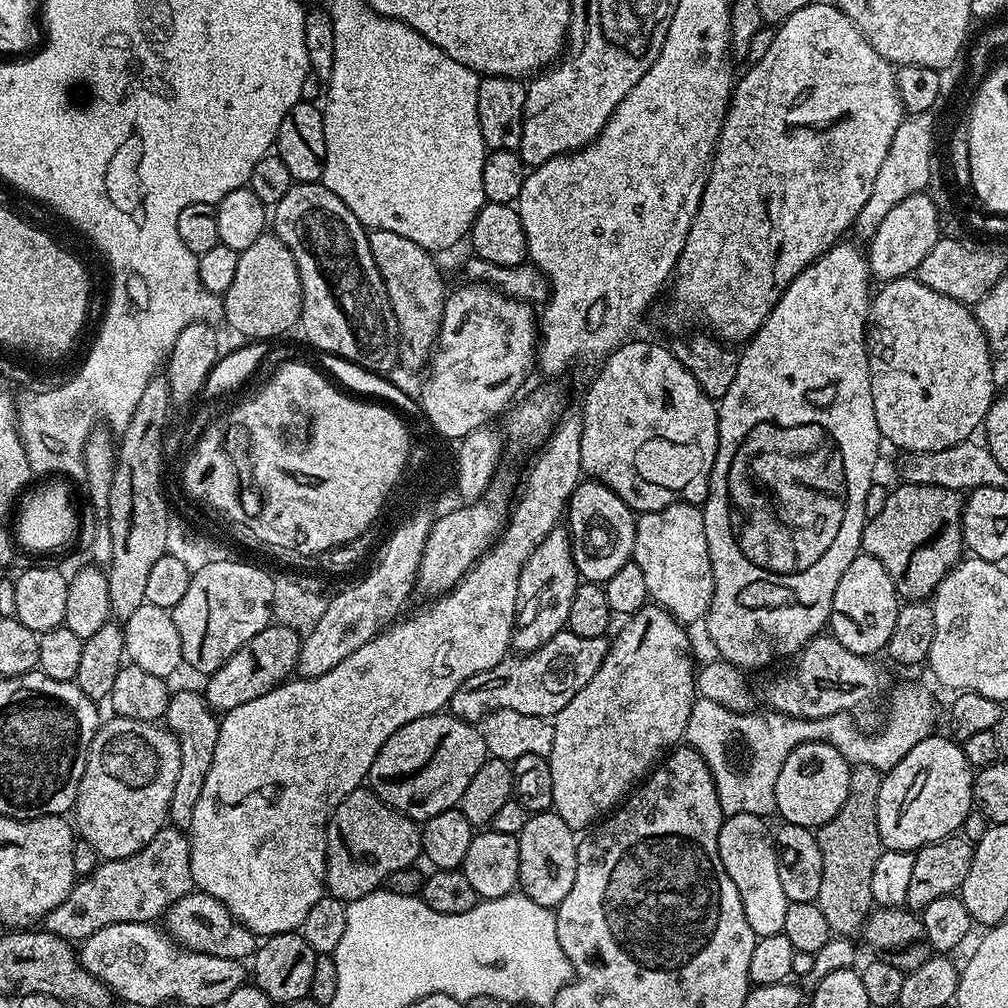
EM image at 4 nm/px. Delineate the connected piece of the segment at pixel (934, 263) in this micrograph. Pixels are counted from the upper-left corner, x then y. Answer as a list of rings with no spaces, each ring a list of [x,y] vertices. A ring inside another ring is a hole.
[[[942,238],[922,258],[915,270],[915,277],[921,280],[930,290],[938,290],[938,294],[946,294],[946,298],[954,298],[959,304],[974,306],[991,290],[994,282],[1006,270],[1004,256],[1000,252],[991,252],[988,248],[971,248],[960,240]]]

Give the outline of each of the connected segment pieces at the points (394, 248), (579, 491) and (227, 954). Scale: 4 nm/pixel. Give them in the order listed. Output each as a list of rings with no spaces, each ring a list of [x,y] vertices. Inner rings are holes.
[[[371,229],[368,241],[375,265],[378,266],[378,272],[386,286],[394,318],[398,318],[399,363],[405,364],[408,368],[423,369],[436,346],[436,336],[440,333],[446,295],[444,276],[434,262],[435,257],[402,234],[391,233],[390,230]]]
[[[584,478],[576,485],[568,500],[566,529],[572,540],[574,566],[585,581],[609,580],[614,578],[617,570],[630,563],[636,537],[636,517],[637,513],[602,481]]]
[[[193,890],[186,893],[174,906],[170,906],[162,917],[163,927],[177,945],[187,948],[189,952],[210,954],[214,958],[230,958],[231,960],[247,961],[258,947],[258,938],[210,894]]]

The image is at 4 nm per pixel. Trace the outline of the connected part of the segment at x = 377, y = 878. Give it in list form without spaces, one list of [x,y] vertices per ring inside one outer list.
[[[364,786],[355,788],[336,807],[330,828],[335,839],[340,839],[345,854],[356,859],[353,868],[329,867],[326,877],[327,895],[345,902],[377,891],[394,870],[413,867],[422,856],[422,832],[417,821],[394,811]]]

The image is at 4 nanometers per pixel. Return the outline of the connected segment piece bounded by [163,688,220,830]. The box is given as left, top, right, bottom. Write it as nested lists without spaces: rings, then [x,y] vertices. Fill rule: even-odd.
[[[184,688],[181,692],[173,691],[169,695],[163,723],[168,731],[174,734],[180,751],[178,782],[174,782],[174,798],[170,798],[168,818],[175,827],[188,830],[192,826],[194,806],[198,806],[202,786],[206,783],[210,762],[214,762],[214,746],[218,746],[220,721],[217,713],[208,707],[207,700],[199,691],[191,692],[190,689]]]

